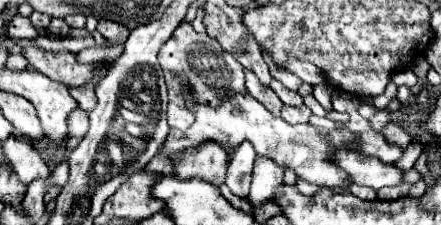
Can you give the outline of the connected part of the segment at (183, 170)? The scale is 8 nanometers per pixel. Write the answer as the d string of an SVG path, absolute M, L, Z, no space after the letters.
M207 142L199 148L189 148L171 156L175 162L177 178L181 180L207 180L213 186L221 186L227 174L227 154L215 142Z

